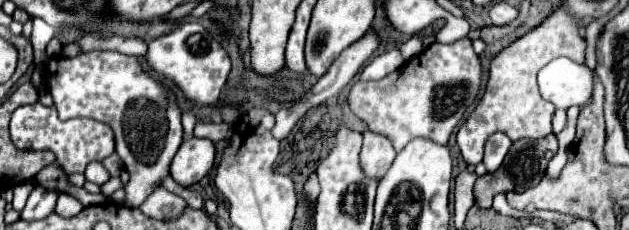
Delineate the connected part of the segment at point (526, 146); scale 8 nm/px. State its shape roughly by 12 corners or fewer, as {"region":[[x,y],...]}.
{"region":[[556,135],[514,141],[496,173],[476,179],[476,205],[526,191],[558,151]]}

